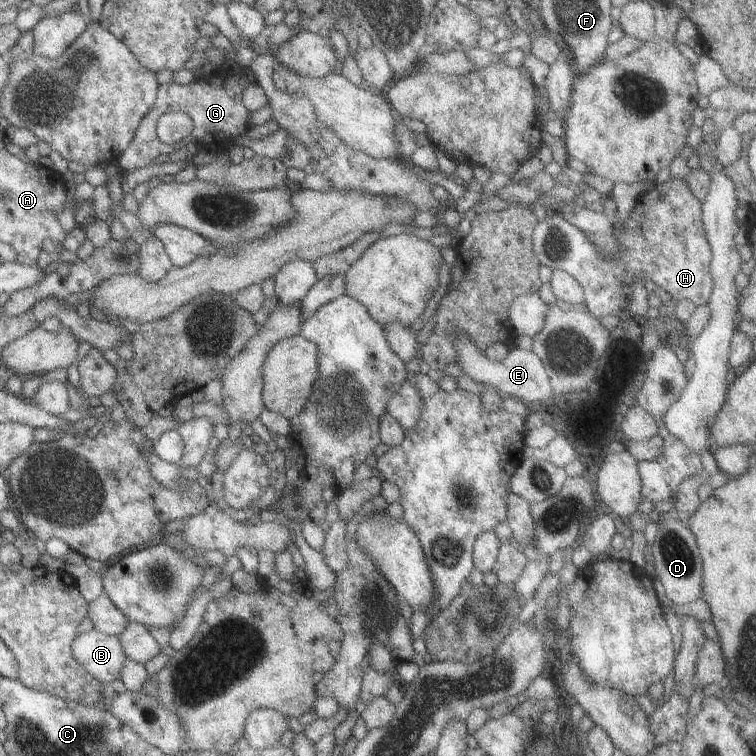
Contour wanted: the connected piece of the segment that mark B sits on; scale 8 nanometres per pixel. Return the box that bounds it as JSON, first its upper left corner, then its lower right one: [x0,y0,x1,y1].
[70,629,126,684]

